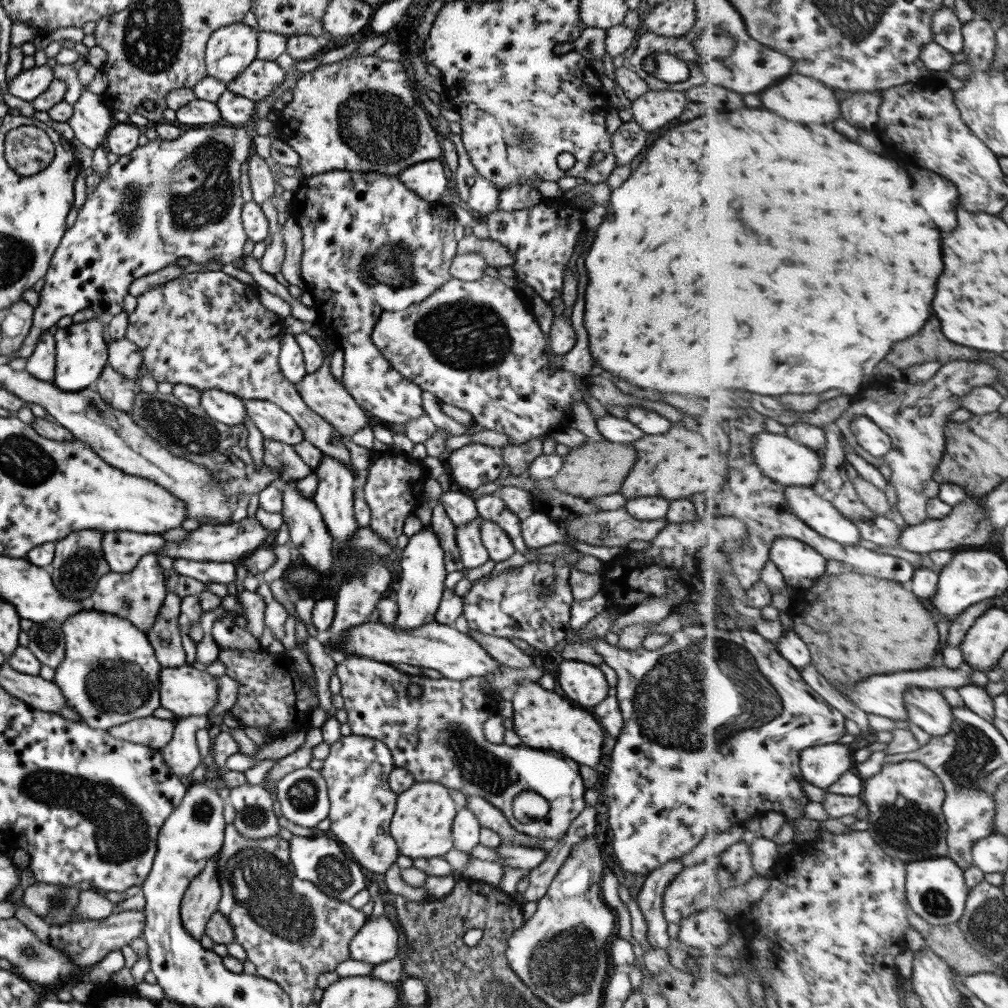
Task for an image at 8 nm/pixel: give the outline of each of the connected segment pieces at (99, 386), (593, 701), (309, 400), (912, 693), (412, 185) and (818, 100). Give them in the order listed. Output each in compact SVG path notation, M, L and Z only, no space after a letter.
M107 362L92 387L106 404L125 413L132 410L134 399L140 394L137 381L123 377Z
M562 660L554 677L562 694L577 702L581 708L594 707L608 696L607 681L595 665L576 660Z
M325 364L320 366L315 372L303 376L297 382L296 388L304 406L315 412L317 416L321 416L341 437L349 438L354 432L368 425L363 409L353 401L353 398L349 397L341 382L329 374L329 368Z
M913 686L905 692L909 722L917 724L931 736L945 736L955 722L954 708L941 691Z
M441 159L417 162L396 174L397 180L427 202L439 200L448 192L450 177Z
M793 74L789 78L783 80L783 84L777 84L773 88L769 88L767 92L763 92L763 106L783 118L789 120L797 120L801 124L807 122L815 122L815 124L825 124L825 122L833 122L841 116L841 108L839 102L833 94L831 88L827 88L823 82L815 80L815 78L807 78L801 74Z

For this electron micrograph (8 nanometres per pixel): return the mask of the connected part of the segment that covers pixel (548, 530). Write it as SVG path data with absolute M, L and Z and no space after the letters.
M532 512L519 521L521 537L528 549L538 549L562 542L562 532L552 520L543 513Z

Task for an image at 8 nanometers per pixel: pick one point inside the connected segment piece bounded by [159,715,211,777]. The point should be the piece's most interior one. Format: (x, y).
(180, 755)

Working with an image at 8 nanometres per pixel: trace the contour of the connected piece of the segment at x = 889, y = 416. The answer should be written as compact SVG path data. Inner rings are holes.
M949 362L941 366L936 374L928 381L919 384L905 384L905 382L891 382L893 390L869 390L865 388L849 409L837 419L842 436L849 442L849 446L865 458L869 464L880 467L885 464L893 470L890 485L896 489L897 510L908 525L918 525L929 519L928 506L931 499L925 494L925 482L934 480L937 468L943 461L948 448L948 439L945 436L945 426L951 422L953 413L963 407L965 396L973 388L993 386L999 381L999 369L993 368L985 362ZM858 416L869 416L891 437L891 450L885 456L873 456L867 452L859 442L851 423Z

